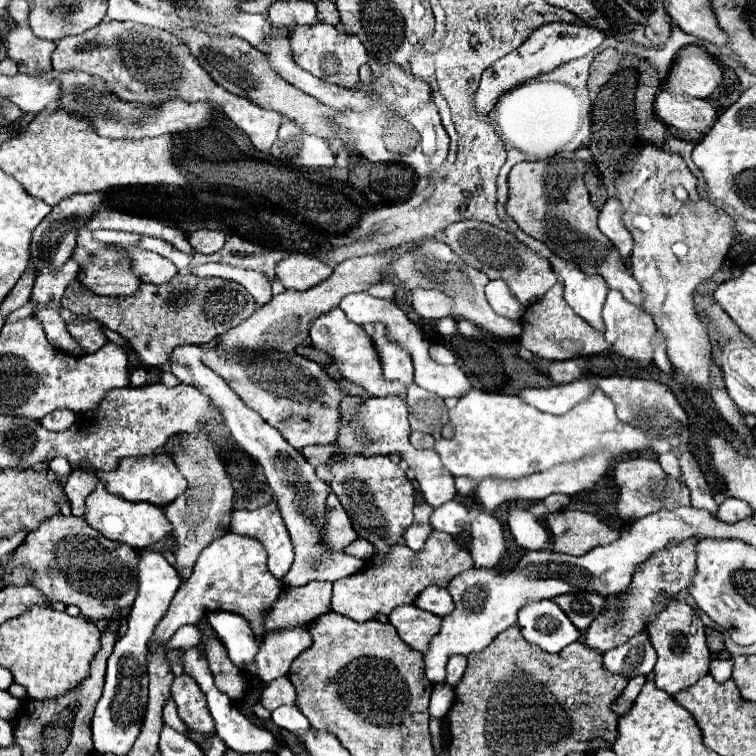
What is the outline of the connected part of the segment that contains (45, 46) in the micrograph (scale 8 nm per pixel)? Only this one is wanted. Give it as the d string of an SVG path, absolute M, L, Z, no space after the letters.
M16 23L6 35L6 45L8 57L18 63L20 73L38 75L52 69L50 55L56 45L36 37L28 23Z

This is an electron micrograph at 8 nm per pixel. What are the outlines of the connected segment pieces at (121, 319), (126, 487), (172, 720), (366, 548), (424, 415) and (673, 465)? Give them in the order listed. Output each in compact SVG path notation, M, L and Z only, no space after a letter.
M178 273L164 285L142 283L130 297L96 297L76 279L66 287L60 303L76 315L96 317L104 327L118 331L128 339L128 343L132 343L132 349L150 367L168 363L174 347L178 345L210 343L256 311L256 301L242 285L228 279L198 277L192 273Z
M158 453L144 459L122 459L118 469L112 473L98 473L98 477L106 483L106 489L114 495L120 495L128 501L148 501L158 507L166 507L178 495L186 491L186 479L178 471L174 459L168 453Z
M168 699L166 707L164 707L164 725L172 727L174 731L178 731L178 733L182 733L182 735L188 733L188 727L180 721L180 717L178 717L178 713L176 713L176 705L174 705L172 699Z
M358 538L346 547L345 552L359 559L369 559L374 552L373 545L365 539Z
M418 385L408 387L408 411L410 411L410 427L412 431L434 433L440 431L448 423L448 407L444 399L424 391Z
M670 451L670 453L662 453L662 455L658 457L658 461L660 461L662 469L664 469L668 475L672 475L672 477L676 477L676 479L682 477L682 473L680 473L680 465L678 465L678 459L676 459L676 455L674 455L672 451Z

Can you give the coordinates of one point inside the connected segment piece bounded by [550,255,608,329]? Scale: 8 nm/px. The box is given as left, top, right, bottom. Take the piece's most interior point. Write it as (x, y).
(585, 293)

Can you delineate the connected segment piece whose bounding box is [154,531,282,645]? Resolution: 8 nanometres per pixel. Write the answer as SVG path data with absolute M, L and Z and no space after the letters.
M228 531L224 537L212 541L202 551L200 561L196 561L196 565L194 565L192 577L178 589L178 593L174 595L174 599L172 599L166 615L156 625L156 629L154 629L154 643L156 645L168 643L172 639L172 635L176 633L178 627L188 625L188 623L196 625L198 619L202 617L202 613L210 613L210 611L232 611L232 613L238 613L238 615L242 615L252 625L252 631L256 635L262 635L264 633L264 617L266 617L268 609L272 607L272 603L278 599L280 591L282 591L282 583L276 577L272 577L270 571L268 571L268 567L266 567L266 549L264 549L264 545L258 539L242 537L242 535L236 535L236 533Z

